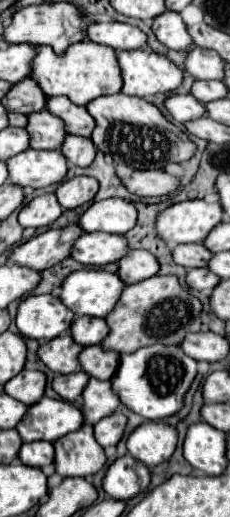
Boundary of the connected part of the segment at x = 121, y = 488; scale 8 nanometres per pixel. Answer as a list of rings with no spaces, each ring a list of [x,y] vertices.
[[[132,455],[116,459],[102,479],[106,495],[128,501],[145,491],[151,481],[151,472],[144,464],[138,463]]]

